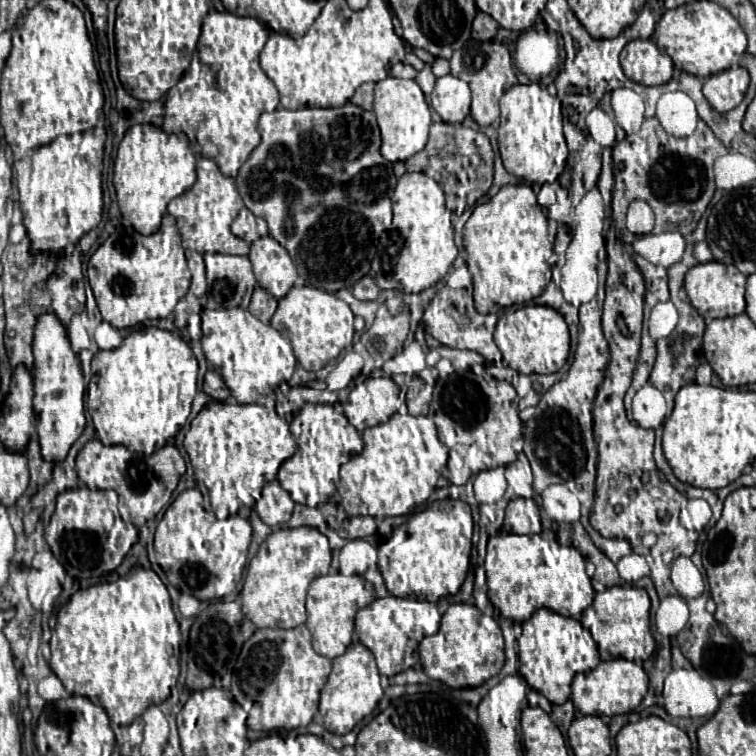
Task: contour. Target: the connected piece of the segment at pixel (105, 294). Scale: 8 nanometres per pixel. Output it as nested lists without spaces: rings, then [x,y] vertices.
[[[167,213],[161,229],[153,235],[141,235],[131,227],[117,229],[109,235],[89,261],[89,283],[103,319],[117,329],[133,327],[147,319],[169,317],[191,283],[191,271],[185,261],[175,217]]]

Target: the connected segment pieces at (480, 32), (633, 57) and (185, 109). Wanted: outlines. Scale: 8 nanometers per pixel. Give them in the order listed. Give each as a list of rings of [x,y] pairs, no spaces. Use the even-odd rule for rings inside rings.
[[[477,13],[475,21],[473,21],[473,31],[471,31],[471,33],[473,33],[473,37],[479,39],[479,41],[489,41],[489,39],[495,37],[497,29],[499,29],[499,23],[497,23],[491,15],[487,15],[487,13]]]
[[[635,39],[627,43],[621,55],[621,67],[631,81],[641,85],[663,85],[673,75],[673,61],[661,53],[651,39]]]
[[[213,11],[203,19],[201,37],[197,43],[197,61],[191,63],[189,71],[181,77],[181,81],[169,89],[165,99],[165,133],[177,133],[177,123],[189,123],[195,129],[195,139],[203,137],[203,141],[211,141],[217,145],[219,153],[215,155],[215,163],[219,165],[223,175],[235,177],[239,167],[247,161],[251,151],[259,145],[261,135],[257,131],[257,121],[263,111],[275,111],[279,107],[279,93],[273,81],[259,67],[259,53],[269,37],[267,27],[253,17],[239,17],[229,11]]]

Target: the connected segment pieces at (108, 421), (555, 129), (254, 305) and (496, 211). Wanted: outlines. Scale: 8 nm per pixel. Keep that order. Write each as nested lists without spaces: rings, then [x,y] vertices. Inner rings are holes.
[[[143,327],[123,339],[121,347],[111,351],[97,351],[91,361],[93,377],[87,387],[87,411],[93,419],[97,437],[103,445],[125,445],[135,455],[151,455],[161,449],[167,439],[175,437],[185,425],[191,403],[197,393],[198,361],[181,337],[159,327]]]
[[[539,83],[516,84],[501,97],[499,151],[505,169],[529,183],[553,183],[567,161],[567,143],[561,123],[561,101],[549,95]]]
[[[255,287],[255,293],[251,297],[251,303],[249,303],[249,311],[263,323],[269,323],[269,319],[273,317],[277,309],[277,299],[271,297],[267,291],[263,291],[261,287]]]
[[[527,183],[505,185],[487,203],[473,209],[463,229],[463,245],[467,253],[467,265],[473,275],[473,299],[479,313],[499,313],[503,307],[523,305],[539,297],[547,285],[547,271],[551,269],[547,257],[553,255],[553,243],[547,239],[547,213],[537,203],[532,187]]]

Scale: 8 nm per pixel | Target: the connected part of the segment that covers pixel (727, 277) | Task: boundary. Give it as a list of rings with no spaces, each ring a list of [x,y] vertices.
[[[719,261],[697,263],[685,275],[685,291],[691,305],[705,317],[731,317],[745,311],[745,281],[747,277],[735,269],[735,265],[725,265]]]

